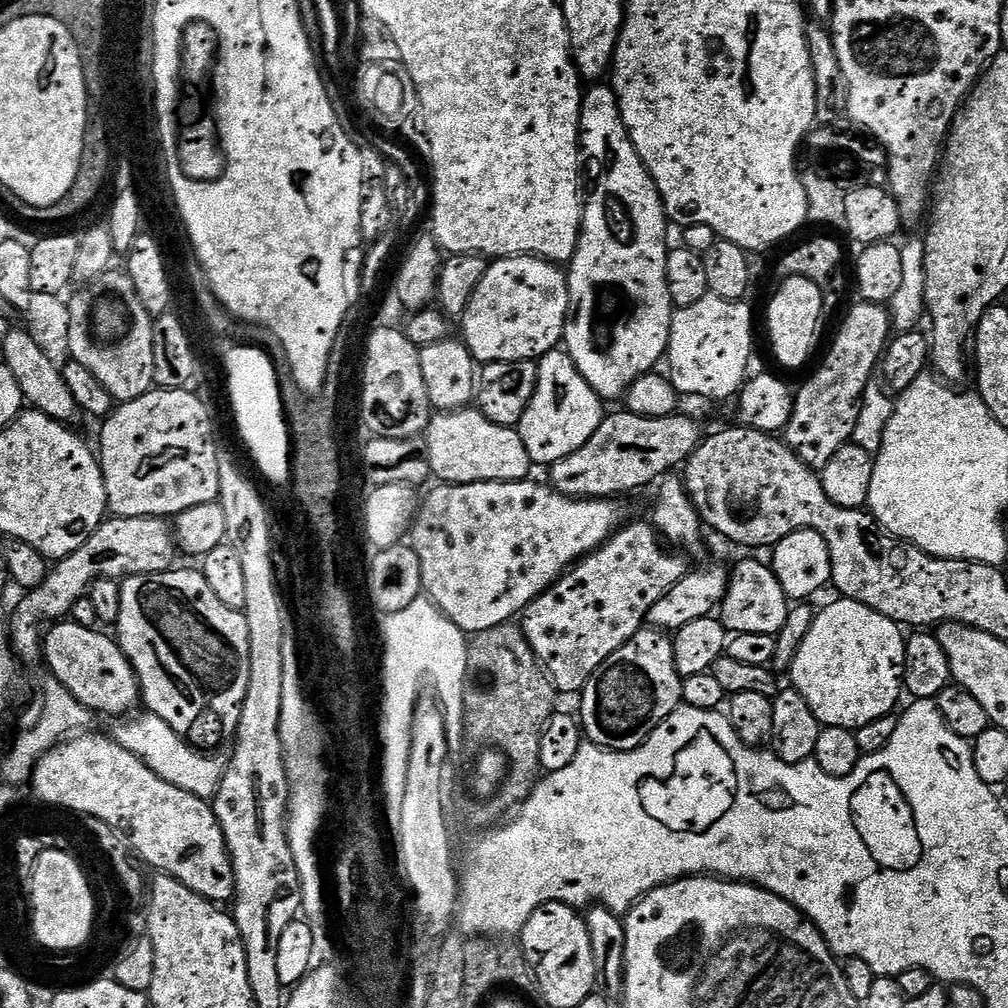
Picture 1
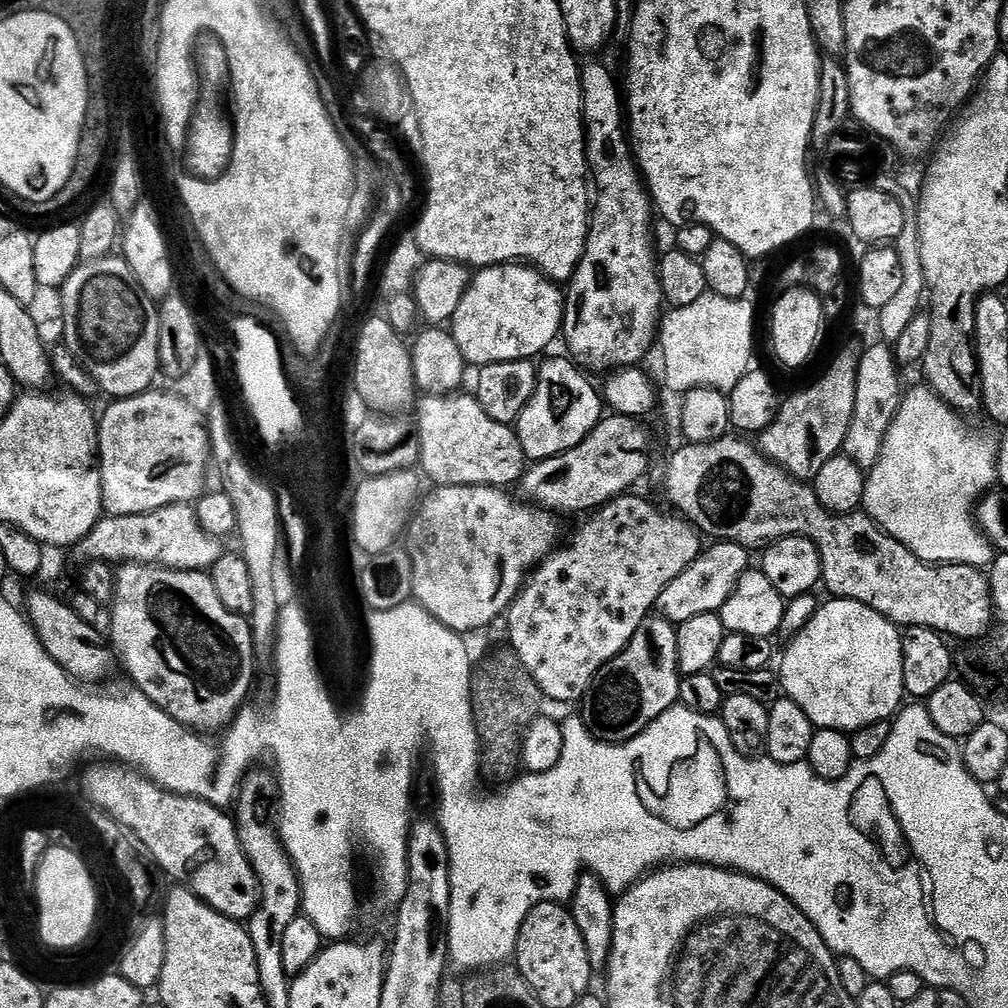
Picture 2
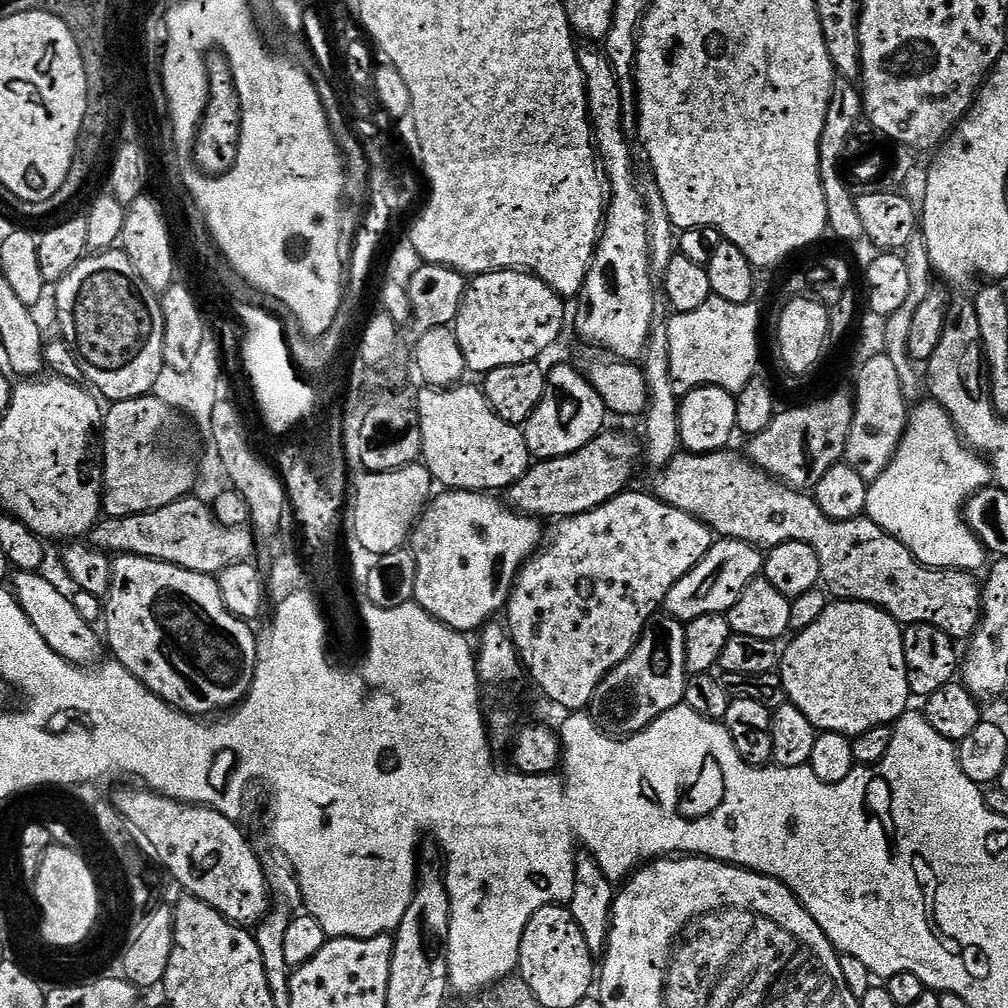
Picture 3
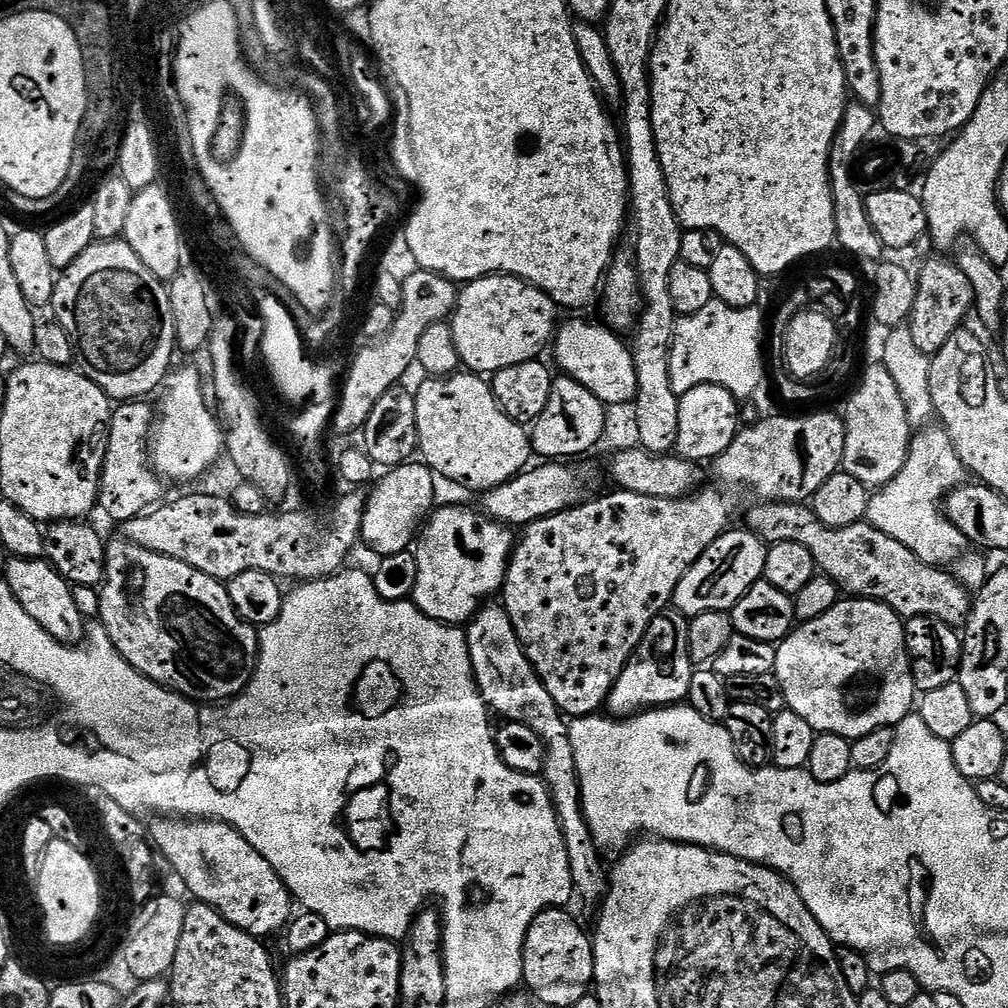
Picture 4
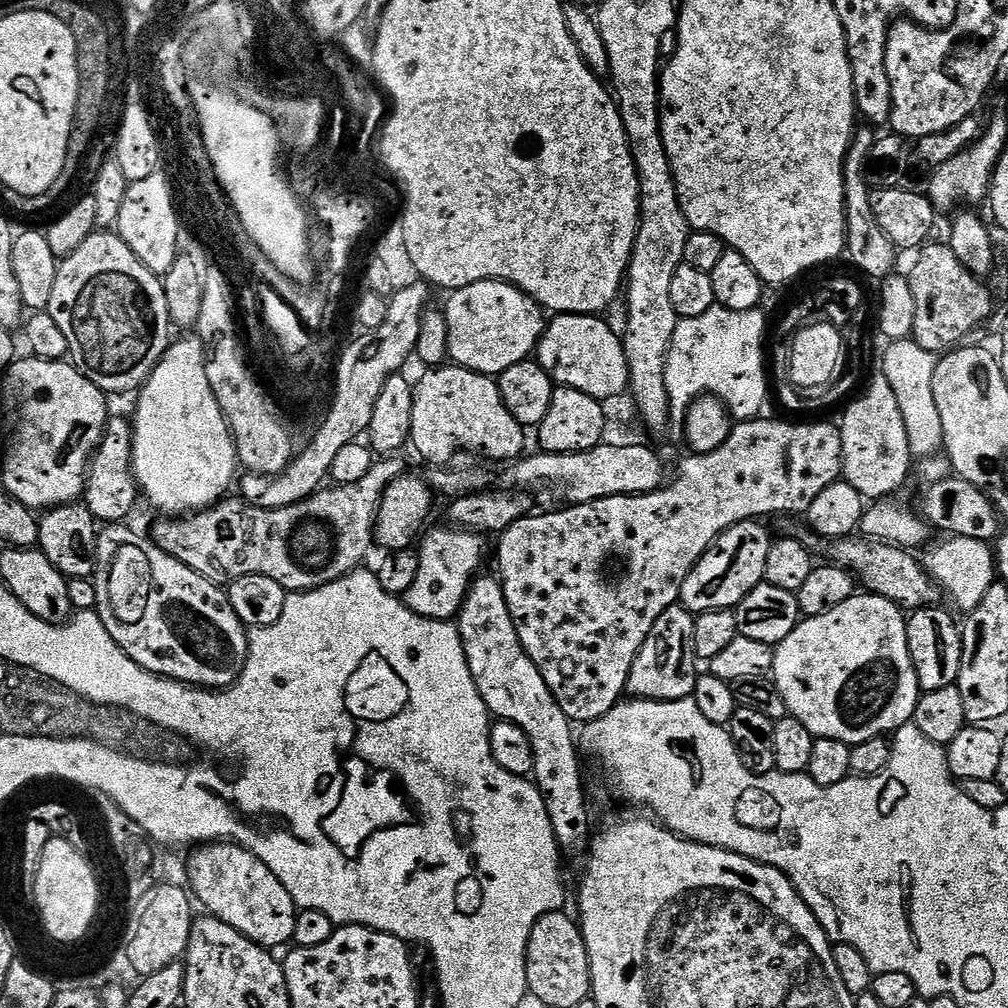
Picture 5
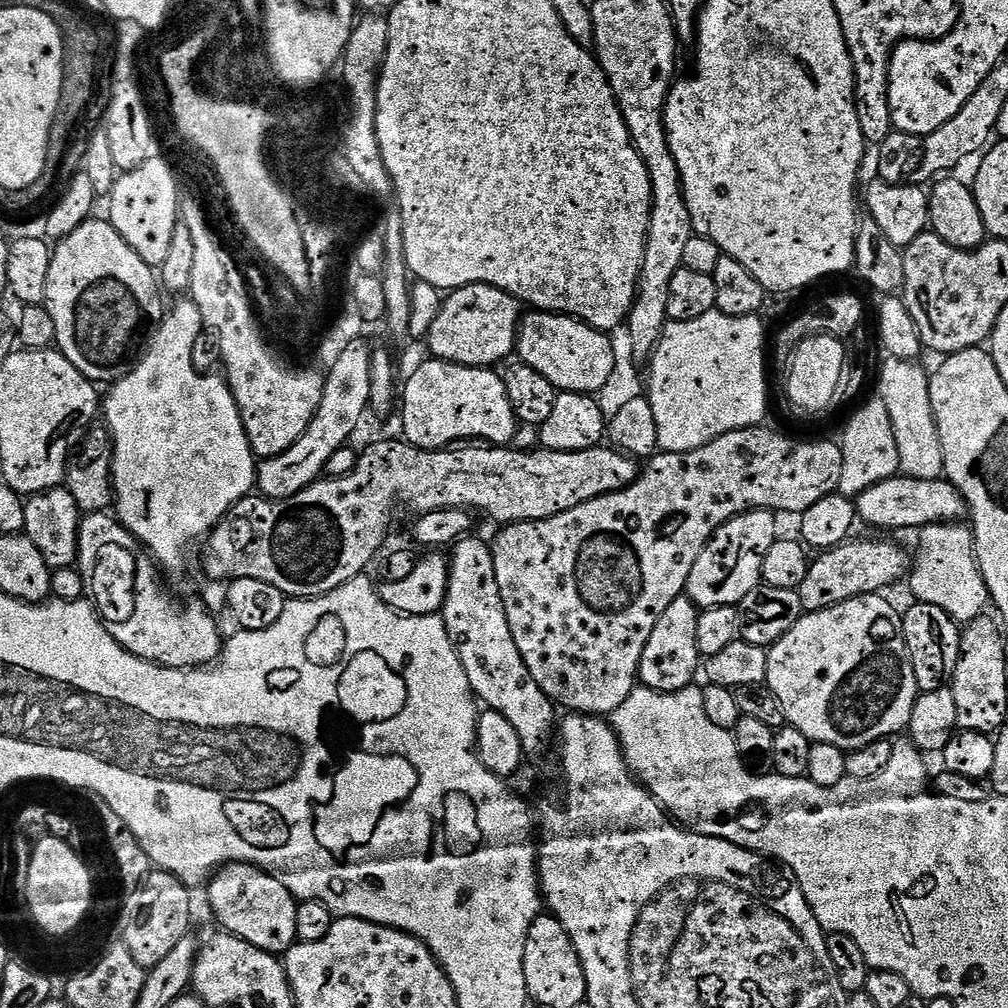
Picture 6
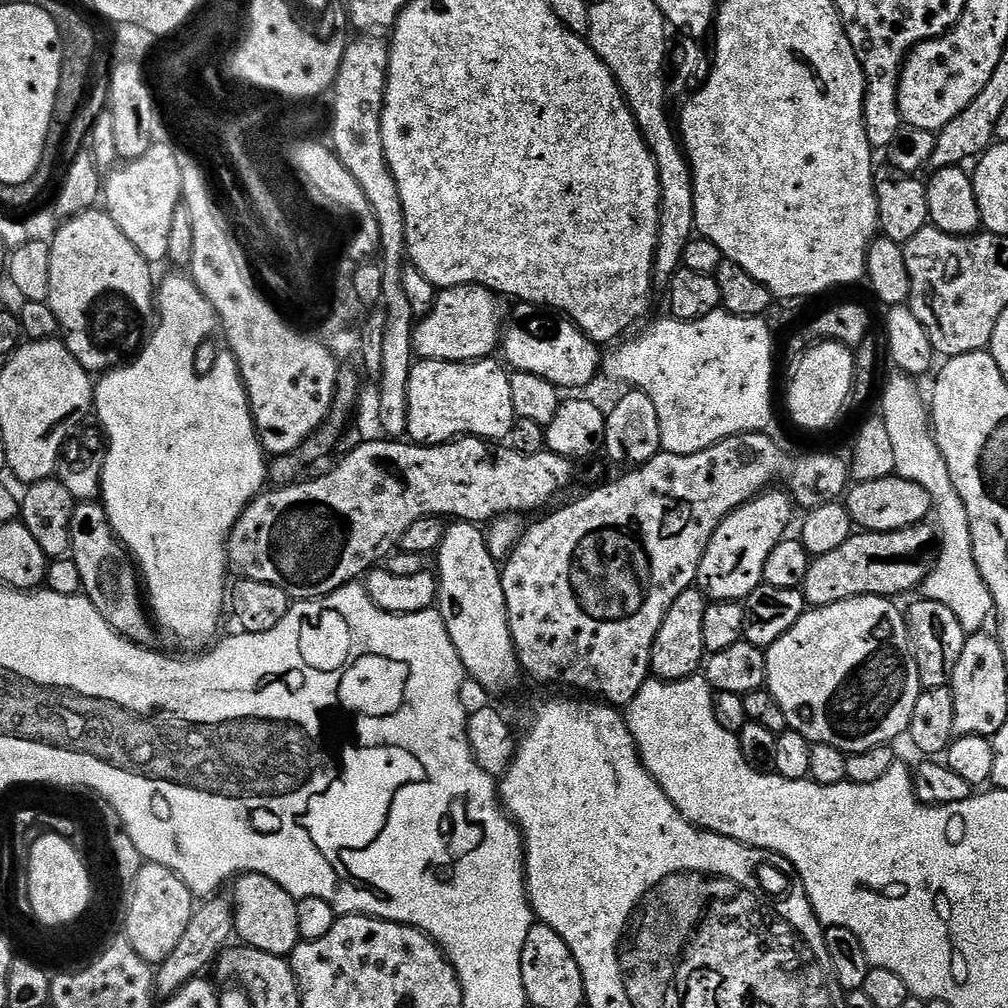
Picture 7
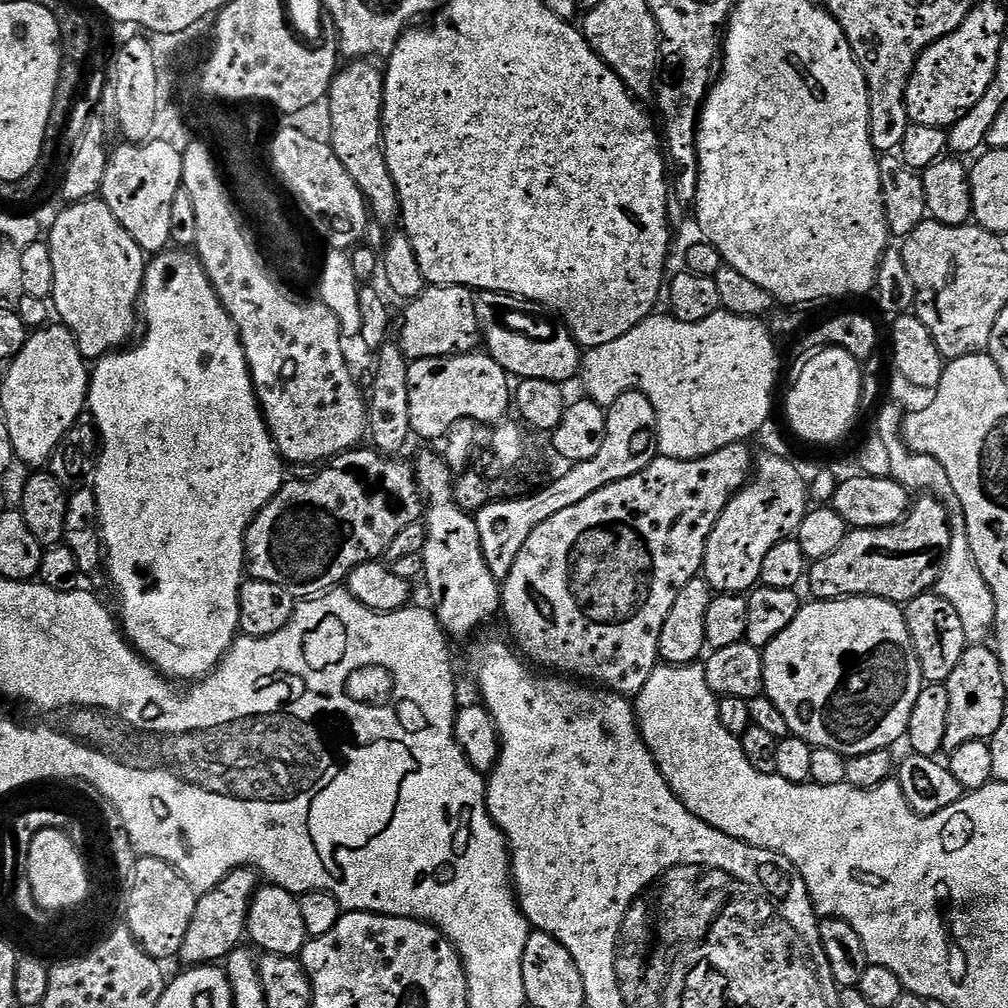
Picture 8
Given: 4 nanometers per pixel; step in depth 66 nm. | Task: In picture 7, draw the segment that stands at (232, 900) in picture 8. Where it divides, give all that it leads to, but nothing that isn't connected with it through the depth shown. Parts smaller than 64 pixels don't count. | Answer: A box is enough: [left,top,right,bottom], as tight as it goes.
[155,898,236,998]

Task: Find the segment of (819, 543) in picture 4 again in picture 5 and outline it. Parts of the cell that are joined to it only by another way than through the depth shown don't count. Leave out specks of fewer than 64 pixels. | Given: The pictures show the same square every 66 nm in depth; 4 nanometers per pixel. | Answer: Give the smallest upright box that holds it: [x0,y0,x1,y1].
[827,538,937,610]

